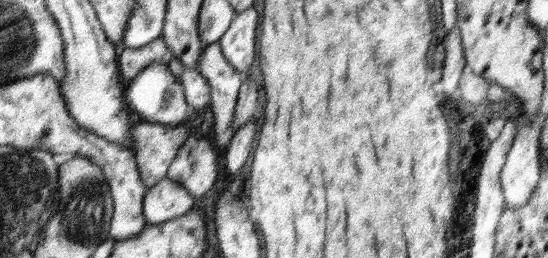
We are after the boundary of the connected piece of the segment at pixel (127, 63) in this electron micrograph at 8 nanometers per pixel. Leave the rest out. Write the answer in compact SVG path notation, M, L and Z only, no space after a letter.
M158 38L140 48L122 48L119 58L121 74L128 82L151 64L167 63L174 55L166 47L163 38Z

